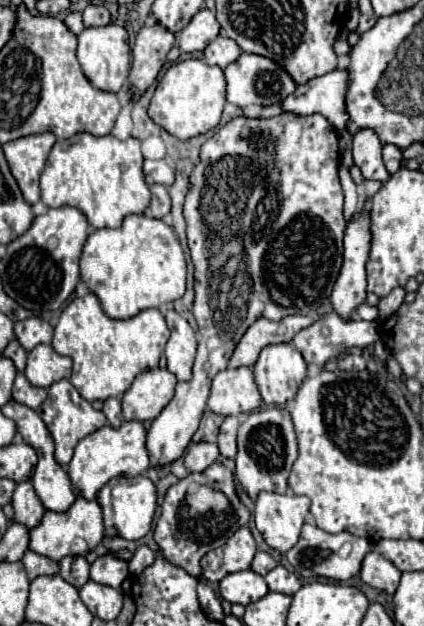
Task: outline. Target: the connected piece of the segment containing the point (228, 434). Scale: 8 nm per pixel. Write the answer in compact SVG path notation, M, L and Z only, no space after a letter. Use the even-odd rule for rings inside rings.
M228 416L224 420L224 424L220 426L220 434L218 434L218 448L220 454L226 458L234 458L236 456L236 432L240 426L240 418L236 416Z

